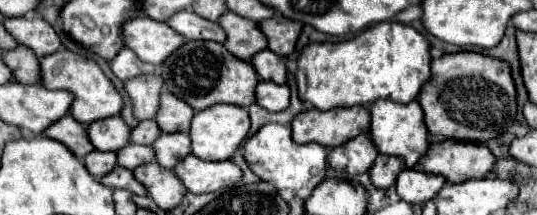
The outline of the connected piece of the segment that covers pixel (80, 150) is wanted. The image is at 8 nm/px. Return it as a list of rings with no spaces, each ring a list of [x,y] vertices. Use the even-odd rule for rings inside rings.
[[[65,114],[63,118],[59,118],[43,134],[47,134],[47,138],[53,138],[53,140],[65,144],[79,160],[83,160],[93,150],[93,146],[89,144],[85,126],[75,122],[75,118],[71,118],[71,114]]]

